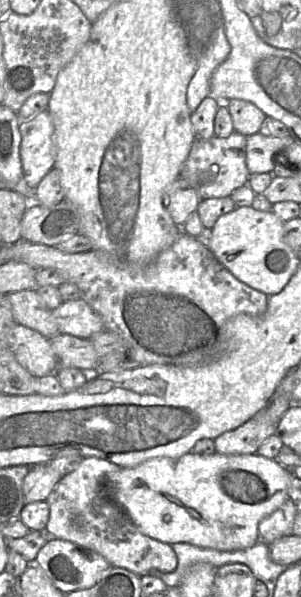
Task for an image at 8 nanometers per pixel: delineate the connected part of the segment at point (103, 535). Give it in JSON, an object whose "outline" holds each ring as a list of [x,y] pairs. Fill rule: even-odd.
{"outline":[[[95,457],[85,458],[77,469],[63,477],[48,496],[50,516],[45,533],[50,538],[72,542],[83,548],[94,551],[104,557],[111,567],[123,568],[140,577],[149,575],[151,570],[162,573],[171,573],[177,568],[177,556],[171,545],[159,542],[144,535],[127,513],[108,495],[109,479],[121,467],[106,460]]]}

